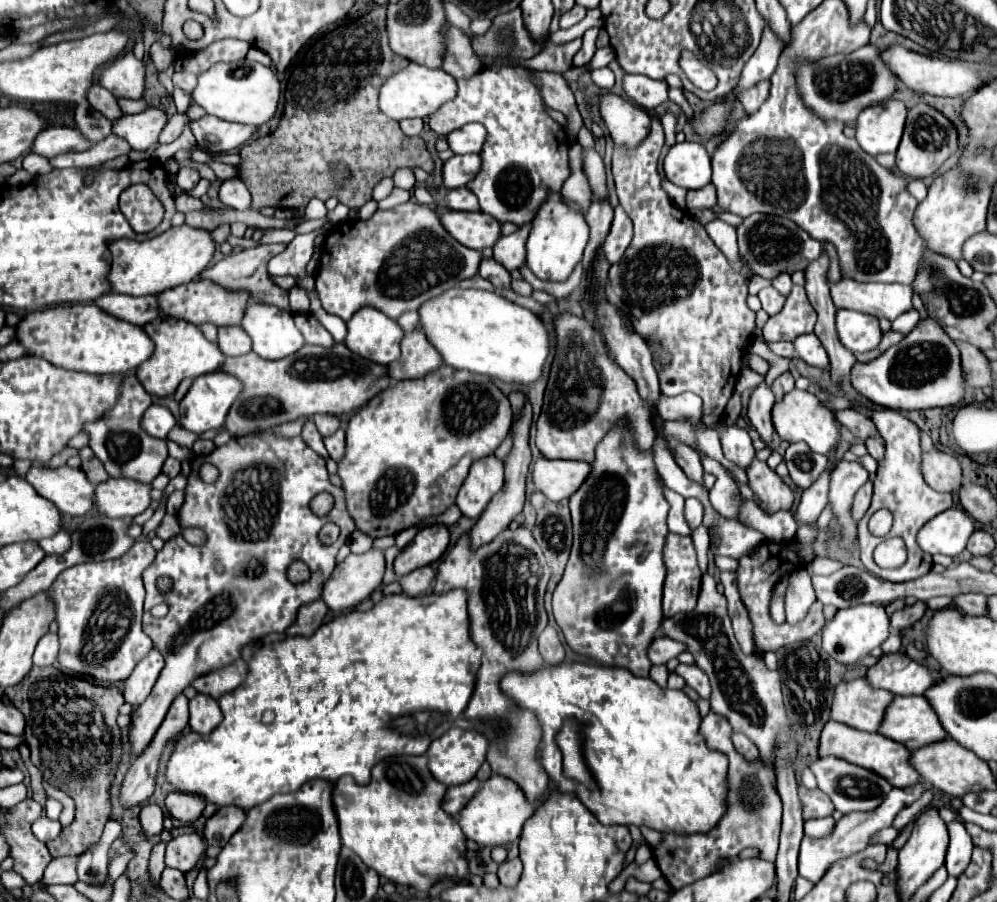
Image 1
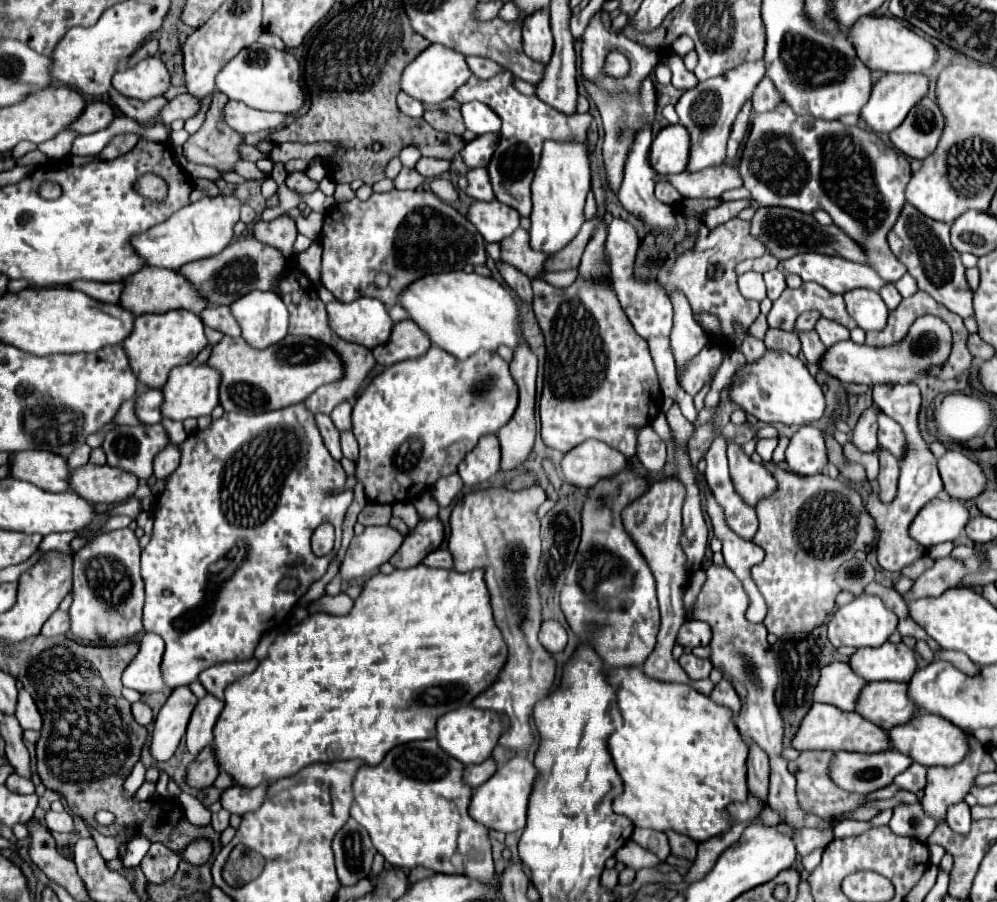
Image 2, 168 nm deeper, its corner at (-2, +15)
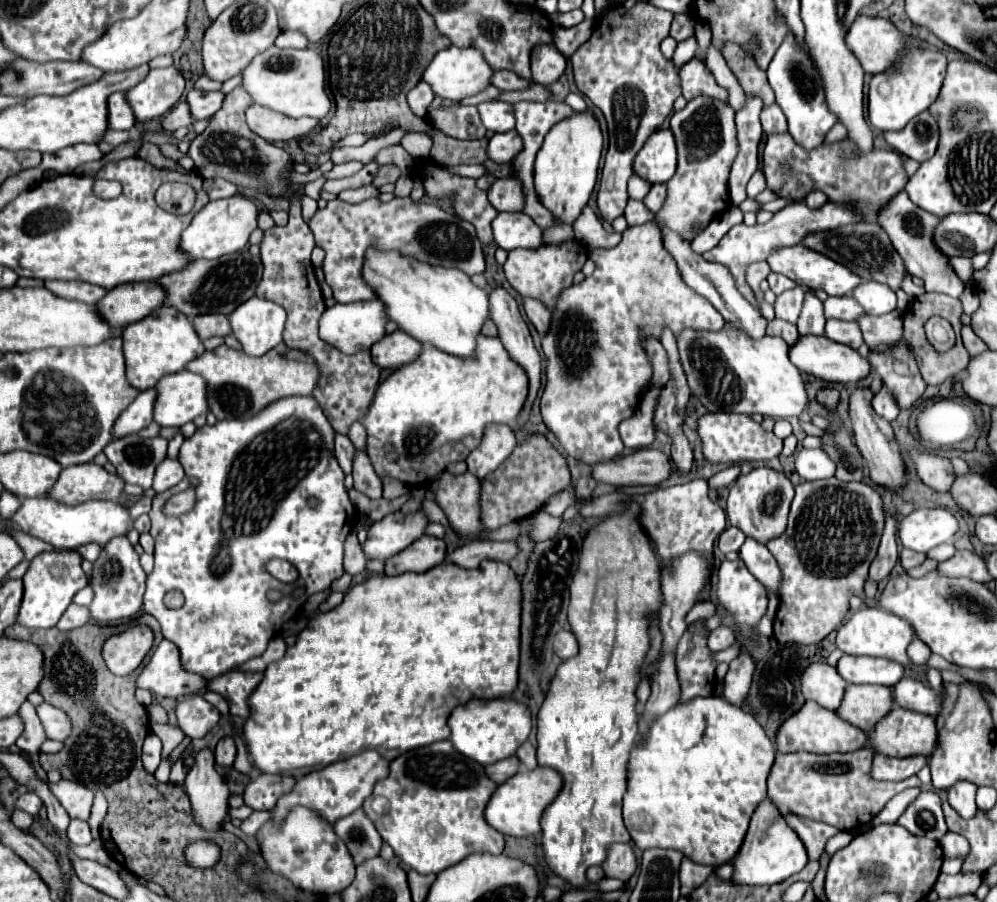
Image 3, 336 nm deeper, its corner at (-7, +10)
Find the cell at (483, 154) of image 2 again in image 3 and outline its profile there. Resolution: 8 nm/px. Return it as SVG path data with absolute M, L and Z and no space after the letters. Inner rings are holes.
M516 130L494 134L490 138L488 154L498 164L512 162L520 150L522 150L522 138L520 138L520 134L516 134Z

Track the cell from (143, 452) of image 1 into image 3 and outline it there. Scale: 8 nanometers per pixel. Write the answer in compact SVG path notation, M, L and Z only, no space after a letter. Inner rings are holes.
M132 434L110 442L104 448L104 454L126 484L136 484L148 490L152 486L156 466L166 458L166 446L168 442L162 436L146 440Z

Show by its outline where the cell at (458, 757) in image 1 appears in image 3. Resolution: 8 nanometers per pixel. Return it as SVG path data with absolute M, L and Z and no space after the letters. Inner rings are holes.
M472 698L466 704L456 706L456 710L450 714L448 726L452 730L452 744L460 754L488 766L492 762L510 758L516 754L518 746L524 744L532 730L532 714L530 708L522 702L516 702L512 698Z

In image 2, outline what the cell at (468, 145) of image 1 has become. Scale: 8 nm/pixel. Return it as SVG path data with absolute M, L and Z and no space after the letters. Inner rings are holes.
M465 103L461 107L463 113L463 121L465 127L469 131L473 131L475 135L485 135L485 133L499 133L499 117L495 117L495 113L491 113L491 109L487 109L487 105L481 103Z

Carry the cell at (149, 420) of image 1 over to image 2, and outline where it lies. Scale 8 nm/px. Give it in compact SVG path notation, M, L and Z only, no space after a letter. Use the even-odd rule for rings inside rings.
M147 389L143 393L137 395L137 403L135 403L135 415L141 423L161 423L163 415L161 415L161 405L163 405L163 393L161 389Z

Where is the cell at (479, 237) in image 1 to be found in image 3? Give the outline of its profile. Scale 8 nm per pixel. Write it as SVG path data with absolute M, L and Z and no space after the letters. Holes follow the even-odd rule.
M500 212L492 220L492 232L494 240L500 248L512 250L512 248L526 248L536 250L542 242L542 228L536 226L536 222L524 214L524 212Z

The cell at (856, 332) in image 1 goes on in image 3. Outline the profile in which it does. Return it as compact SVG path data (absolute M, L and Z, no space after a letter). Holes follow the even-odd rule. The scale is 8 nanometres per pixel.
M862 282L854 290L854 298L870 316L880 316L896 308L896 294L890 286L880 282Z

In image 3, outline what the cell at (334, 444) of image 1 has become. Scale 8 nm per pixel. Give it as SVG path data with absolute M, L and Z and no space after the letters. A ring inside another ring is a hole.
M364 452L356 454L352 476L354 476L354 488L356 490L360 490L362 494L366 494L372 500L382 498L382 480L374 472L374 468L370 464L370 458Z

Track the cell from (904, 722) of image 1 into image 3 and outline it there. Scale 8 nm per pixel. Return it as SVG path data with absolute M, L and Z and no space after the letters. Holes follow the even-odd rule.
M846 686L836 714L852 726L868 732L892 708L892 690L888 686Z

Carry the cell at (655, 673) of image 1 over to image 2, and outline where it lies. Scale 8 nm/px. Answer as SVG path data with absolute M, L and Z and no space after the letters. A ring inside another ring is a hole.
M673 479L665 481L655 481L651 483L651 489L633 501L625 511L623 511L623 523L627 525L627 531L631 533L635 545L647 559L655 581L657 581L657 597L659 597L659 607L661 607L661 631L657 637L657 647L655 651L647 657L643 663L643 671L657 679L657 681L669 681L669 683L685 683L695 687L699 693L709 695L713 689L713 683L709 679L705 681L691 681L689 675L681 669L681 665L673 659L671 649L675 645L675 633L685 621L685 605L683 605L683 595L689 587L691 581L691 571L687 569L687 555L681 549L681 507L683 507L683 487Z

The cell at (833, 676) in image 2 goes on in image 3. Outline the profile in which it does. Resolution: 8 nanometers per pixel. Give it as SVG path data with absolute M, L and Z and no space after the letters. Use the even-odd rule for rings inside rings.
M810 664L804 668L800 684L806 700L814 700L816 704L830 710L836 710L840 706L846 686L840 674L836 674L836 670L828 664Z

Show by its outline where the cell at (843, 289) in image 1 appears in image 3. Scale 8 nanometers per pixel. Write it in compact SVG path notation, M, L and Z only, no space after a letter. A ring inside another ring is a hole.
M802 244L788 246L788 248L776 248L766 258L766 262L772 268L772 272L784 274L784 276L788 276L790 280L794 280L800 286L804 284L804 286L814 288L814 290L824 290L828 296L848 296L862 282L862 278L852 274L846 266L840 266L838 262L832 262L830 258L826 258L824 254L818 254L816 250L808 250Z

